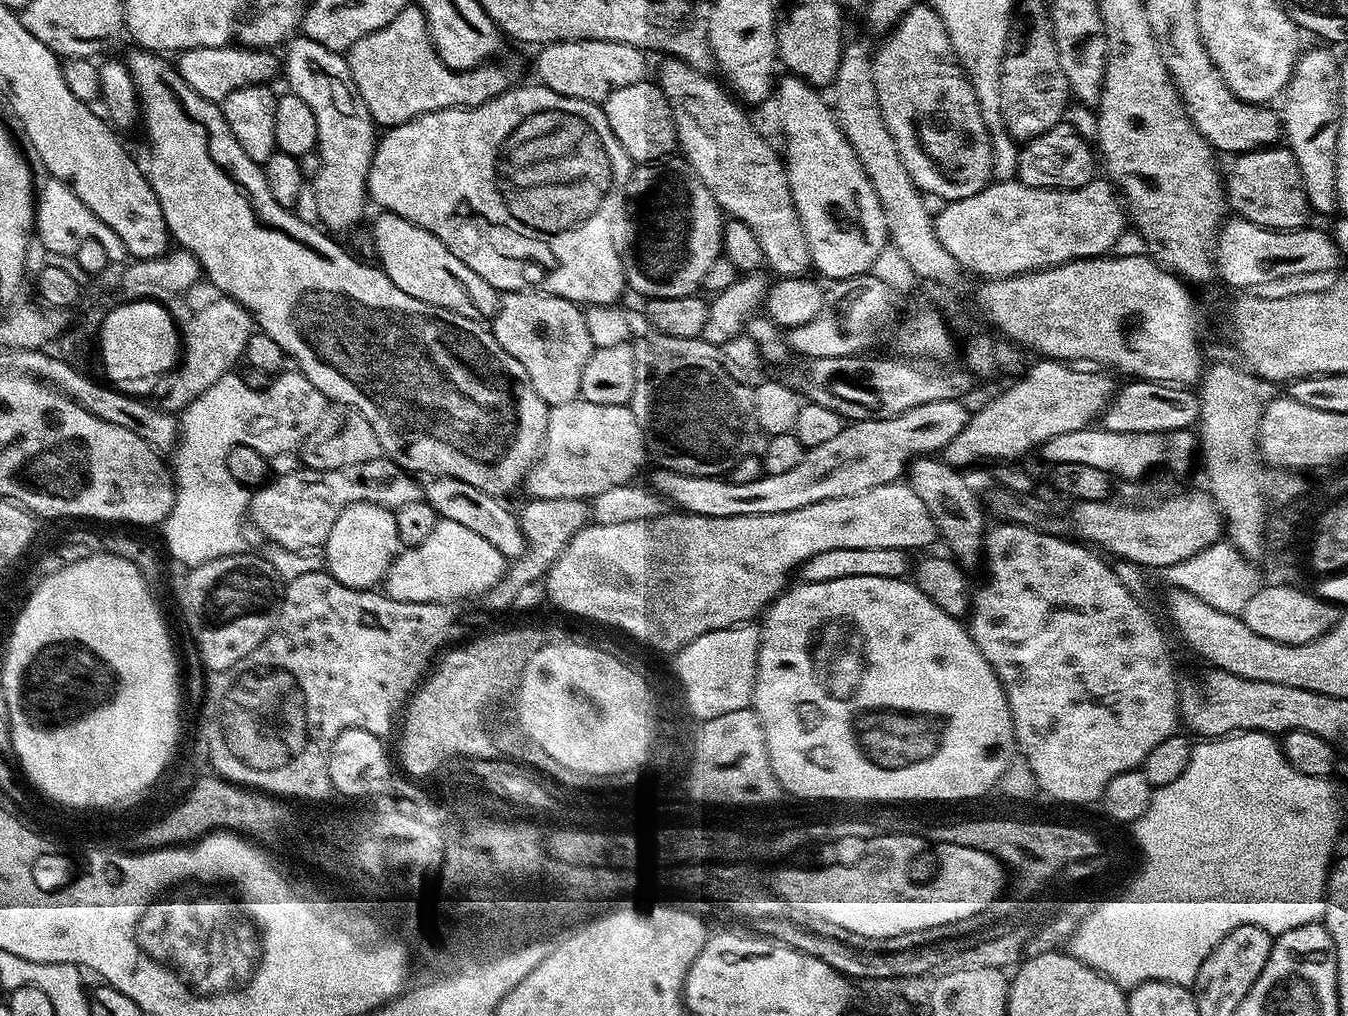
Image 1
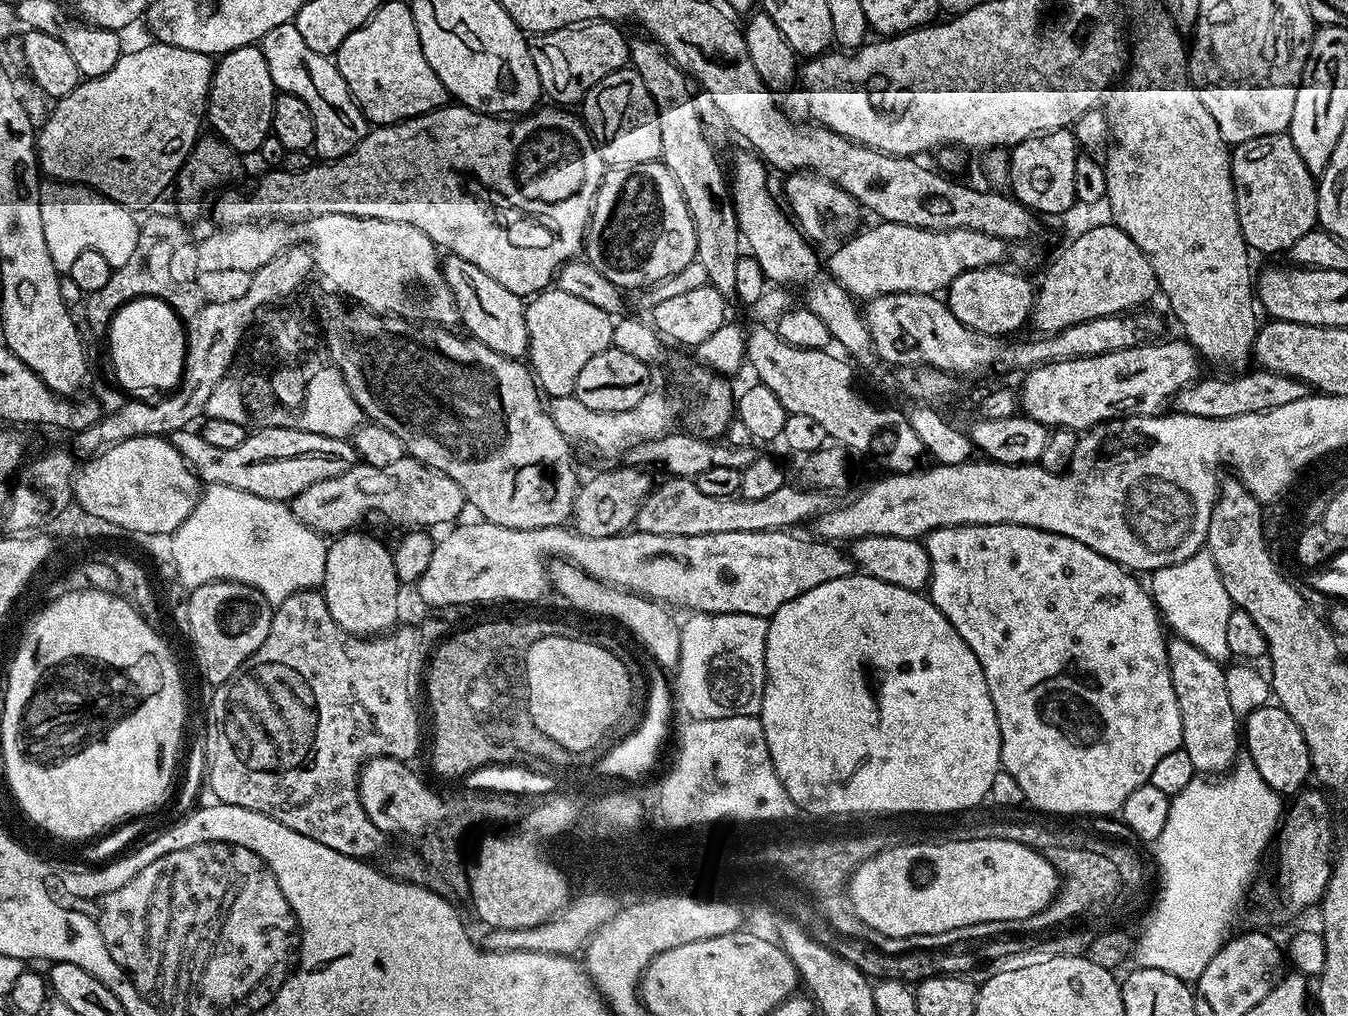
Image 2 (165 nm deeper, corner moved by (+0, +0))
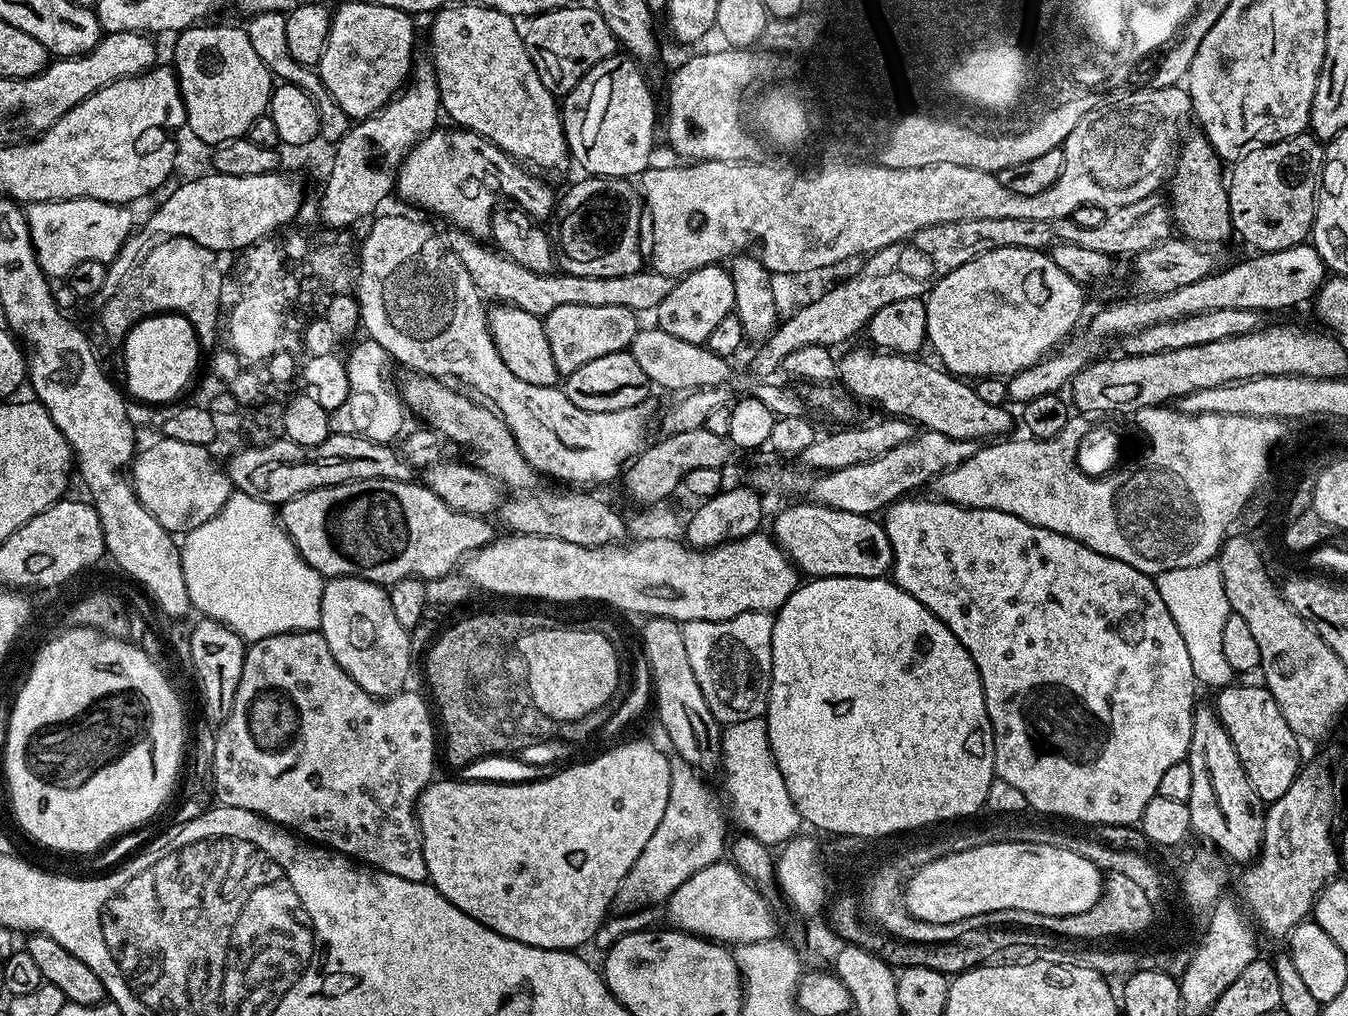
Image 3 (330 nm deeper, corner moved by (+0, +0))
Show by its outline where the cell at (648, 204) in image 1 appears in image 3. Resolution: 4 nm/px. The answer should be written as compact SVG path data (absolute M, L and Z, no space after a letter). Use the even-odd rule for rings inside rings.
M585 175L564 197L554 204L554 215L550 223L550 239L554 249L554 260L559 271L575 276L597 276L618 278L618 274L634 274L641 271L640 264L640 216L642 220L642 197L637 185L628 178L615 176Z

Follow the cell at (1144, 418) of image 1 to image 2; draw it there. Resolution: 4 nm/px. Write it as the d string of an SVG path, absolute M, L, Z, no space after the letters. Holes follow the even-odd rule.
M1259 366L1253 367L1247 374L1225 376L1228 376L1225 380L1201 378L1178 390L1174 397L1175 411L1190 414L1194 418L1238 418L1242 414L1274 410L1277 406L1286 406L1290 402L1298 402L1298 398L1310 395L1308 385L1298 378L1283 376ZM1248 374L1249 376L1244 376Z

